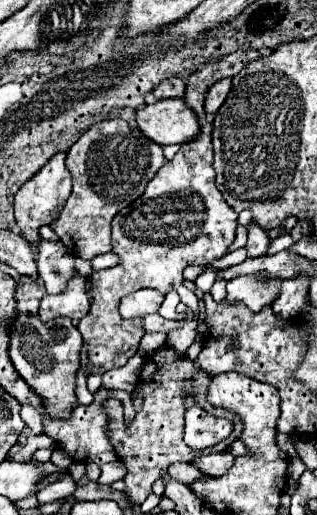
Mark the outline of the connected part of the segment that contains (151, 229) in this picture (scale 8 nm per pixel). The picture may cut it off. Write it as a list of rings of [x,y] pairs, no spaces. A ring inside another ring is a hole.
[[[238,50],[234,54],[218,58],[214,64],[202,66],[202,70],[194,72],[188,78],[184,100],[198,114],[202,132],[200,132],[200,136],[196,140],[186,142],[186,144],[180,146],[178,154],[170,162],[166,162],[162,170],[158,170],[158,174],[148,182],[146,192],[126,210],[126,214],[120,212],[112,220],[112,246],[114,246],[112,252],[120,256],[122,264],[114,266],[110,270],[94,272],[88,278],[88,282],[86,282],[86,294],[88,294],[88,300],[90,300],[90,312],[78,324],[78,330],[80,330],[80,334],[84,338],[84,344],[86,344],[86,354],[88,354],[86,376],[104,374],[104,372],[108,372],[112,368],[122,368],[138,352],[138,344],[140,344],[140,340],[145,334],[142,328],[142,319],[139,317],[124,319],[120,316],[118,304],[120,304],[122,296],[126,296],[130,292],[136,292],[138,288],[154,288],[154,290],[160,290],[160,292],[170,292],[178,282],[184,282],[182,272],[184,272],[186,266],[190,266],[190,264],[208,266],[212,260],[222,258],[226,254],[228,246],[234,242],[236,228],[238,228],[238,214],[222,200],[222,194],[218,192],[218,188],[214,184],[216,172],[212,168],[212,158],[214,158],[214,154],[212,154],[212,138],[210,138],[212,126],[206,122],[204,98],[206,98],[206,92],[212,88],[212,84],[216,84],[222,78],[236,76],[248,62],[254,62],[260,56],[262,56],[262,52],[256,52],[256,50],[250,50],[250,52]],[[164,206],[182,206],[182,210],[176,210],[176,212],[168,210],[166,212]]]

